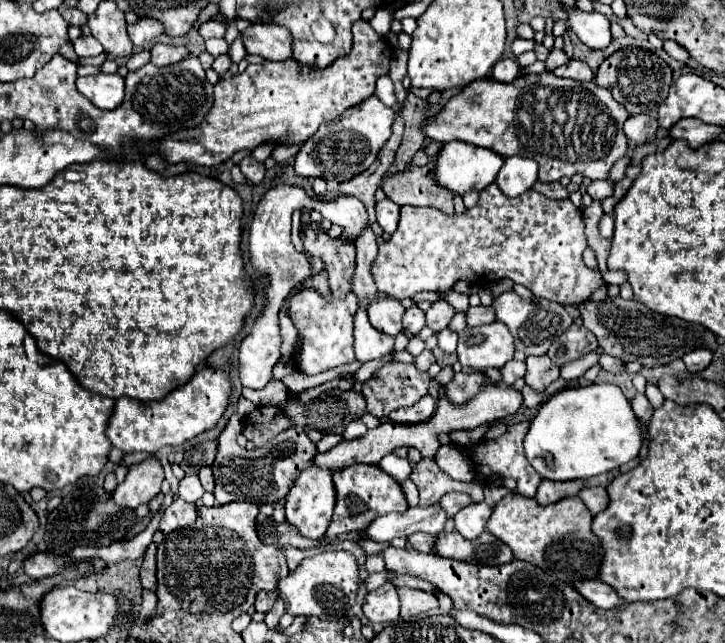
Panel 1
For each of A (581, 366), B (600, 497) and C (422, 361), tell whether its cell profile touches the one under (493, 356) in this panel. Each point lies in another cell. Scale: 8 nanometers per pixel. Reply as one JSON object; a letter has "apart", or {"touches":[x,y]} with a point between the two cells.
{"A":"apart","B":"apart","C":"apart"}

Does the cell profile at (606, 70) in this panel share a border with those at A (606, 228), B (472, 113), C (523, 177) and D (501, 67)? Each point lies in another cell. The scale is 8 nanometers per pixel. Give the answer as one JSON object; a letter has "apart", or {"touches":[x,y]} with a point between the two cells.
{"A":"apart","B":{"touches":[612,96]},"C":"apart","D":"apart"}

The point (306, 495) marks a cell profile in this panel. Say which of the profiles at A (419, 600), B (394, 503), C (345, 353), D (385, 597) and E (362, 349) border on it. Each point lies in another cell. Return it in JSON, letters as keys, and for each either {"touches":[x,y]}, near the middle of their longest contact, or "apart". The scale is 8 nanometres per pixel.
{"A":"apart","B":{"touches":[334,502]},"C":"apart","D":"apart","E":"apart"}

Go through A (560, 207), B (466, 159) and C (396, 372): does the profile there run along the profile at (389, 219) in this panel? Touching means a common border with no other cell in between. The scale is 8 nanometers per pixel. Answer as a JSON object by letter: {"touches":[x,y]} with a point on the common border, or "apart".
{"A":{"touches":[398,221]},"B":"apart","C":"apart"}

